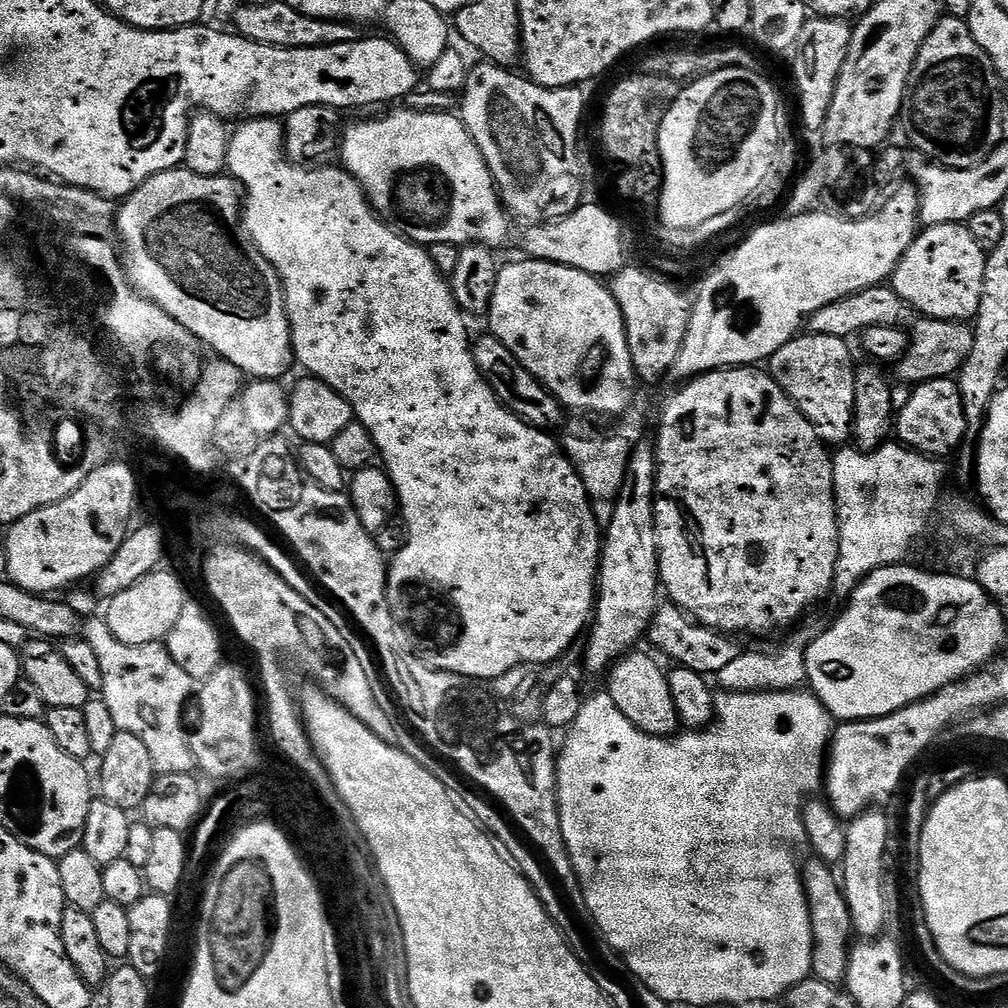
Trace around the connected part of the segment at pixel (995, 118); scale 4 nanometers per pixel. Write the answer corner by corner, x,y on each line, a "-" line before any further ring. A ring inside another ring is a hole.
947,14
930,30
926,42
912,67
908,89
904,91
904,105
900,107
899,123
904,123
911,147
923,152
935,163
945,168
973,168
981,164
998,145
1005,143
1004,100
1006,94
1000,89
1000,79
982,46
974,42
967,19

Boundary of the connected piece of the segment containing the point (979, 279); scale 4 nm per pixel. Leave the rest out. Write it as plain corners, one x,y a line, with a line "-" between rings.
963,223
925,227
908,247
892,273
892,287
921,317
934,320
971,321
984,293
986,249

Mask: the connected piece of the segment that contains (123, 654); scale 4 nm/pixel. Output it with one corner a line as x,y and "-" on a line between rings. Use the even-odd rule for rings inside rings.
107,619
92,620
83,625
83,639
94,646
94,654
98,654
98,662
102,665
102,699
110,708
111,717
114,718
117,729
126,734
134,734
134,738
140,739
146,750
150,750
150,758
154,758
154,766
159,775
186,774
197,767
194,753
189,744
189,733
184,732
184,707
188,699
193,699
194,681
178,662
168,652
163,643
143,644
142,646
130,646
126,642
118,642
110,630

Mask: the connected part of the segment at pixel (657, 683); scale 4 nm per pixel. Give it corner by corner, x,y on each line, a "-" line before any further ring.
631,651
612,665
606,676
608,697
612,699
614,706
618,706
618,710
622,710
622,714
626,714
626,718
630,718
630,722
634,722
634,726
638,726
638,730
651,736
671,737
681,727
681,722
674,698
670,694
668,672
660,669
655,655
647,656
640,651

